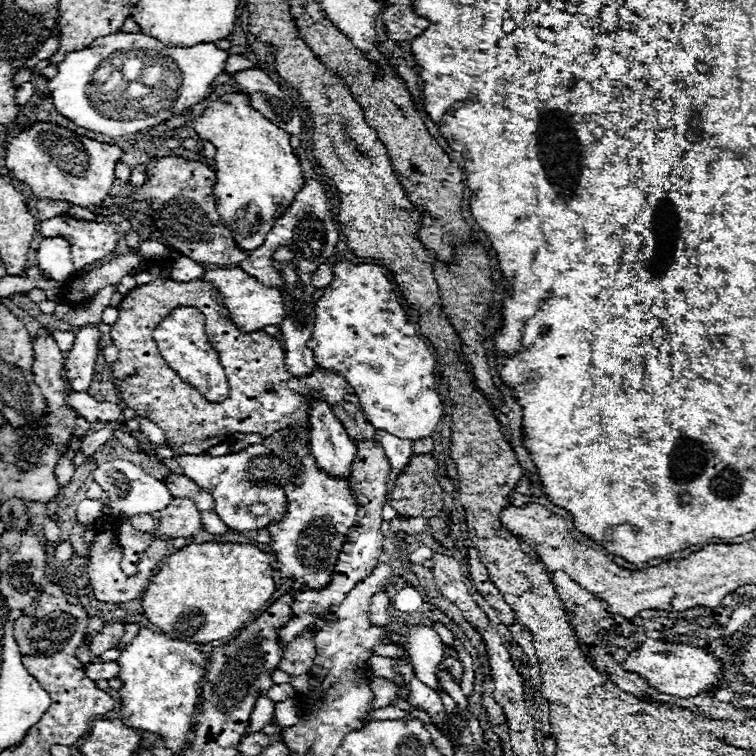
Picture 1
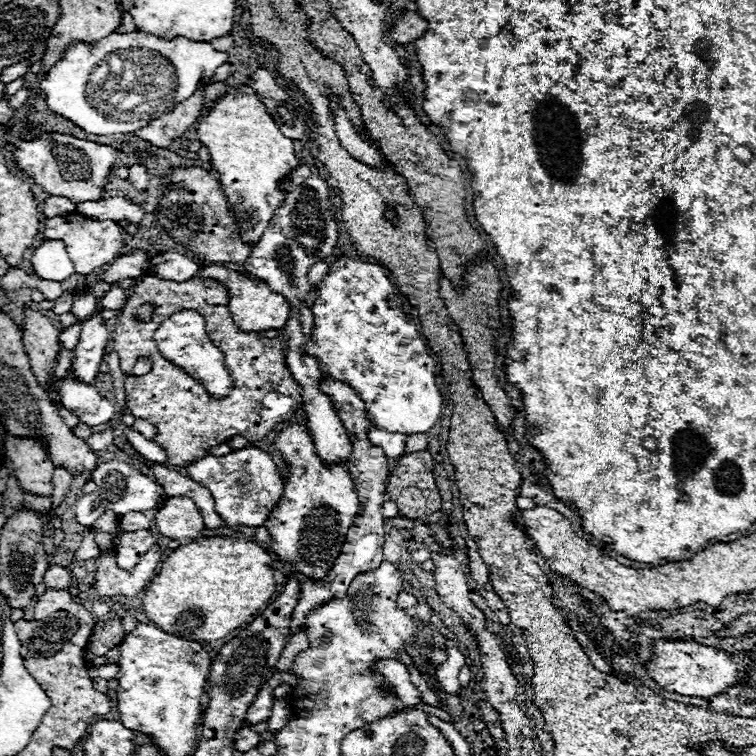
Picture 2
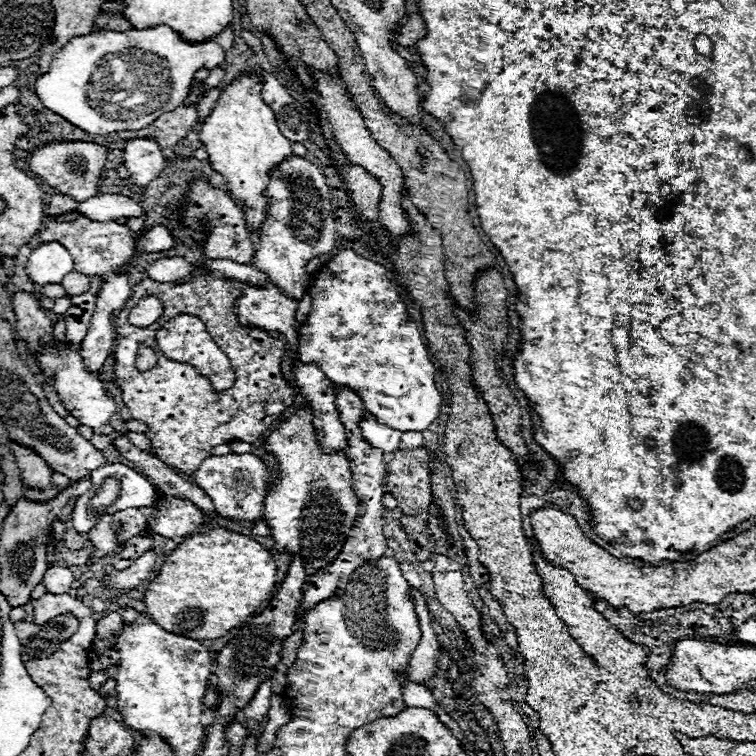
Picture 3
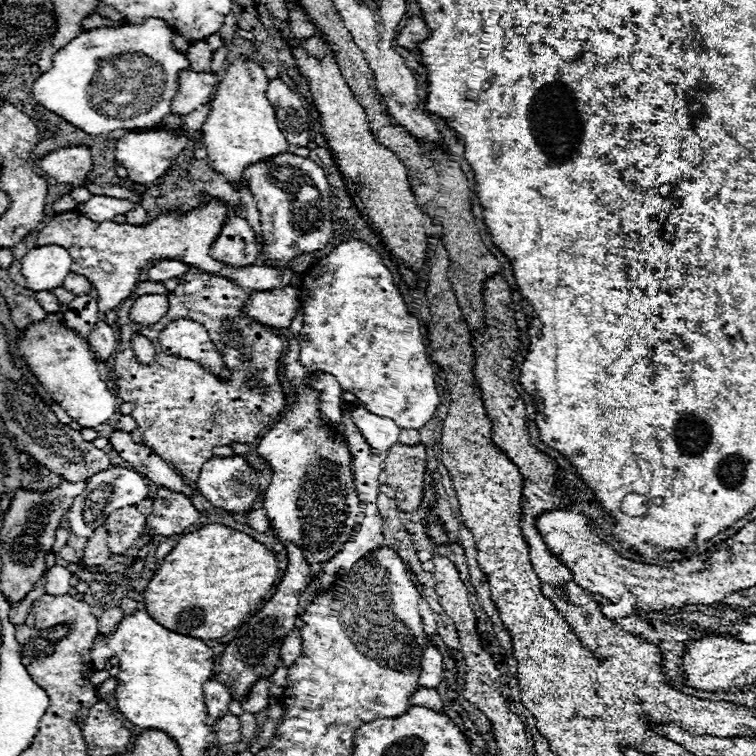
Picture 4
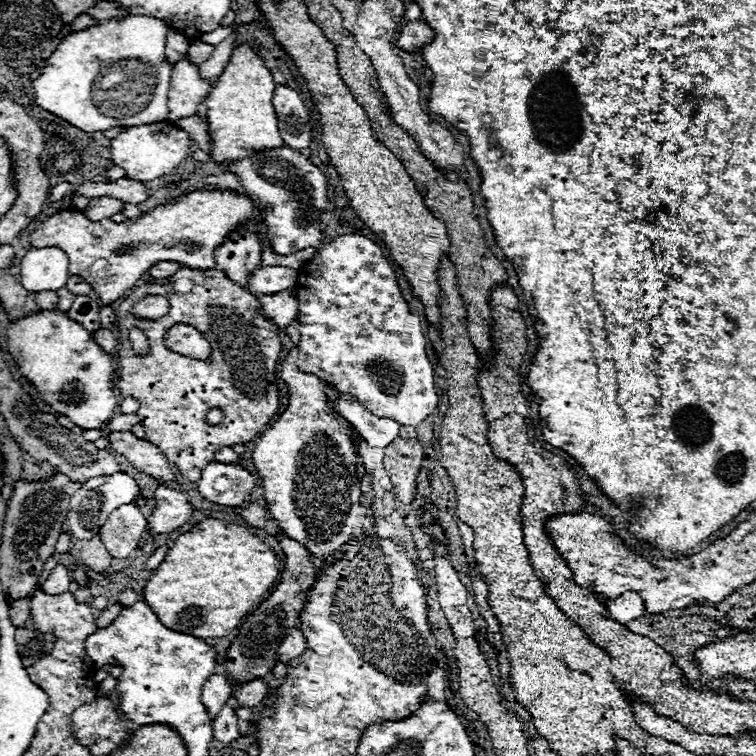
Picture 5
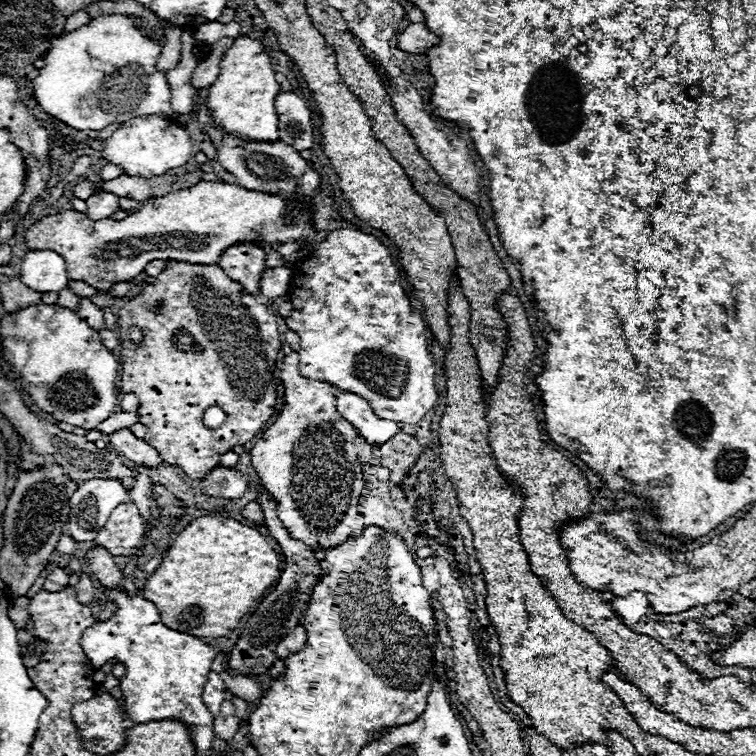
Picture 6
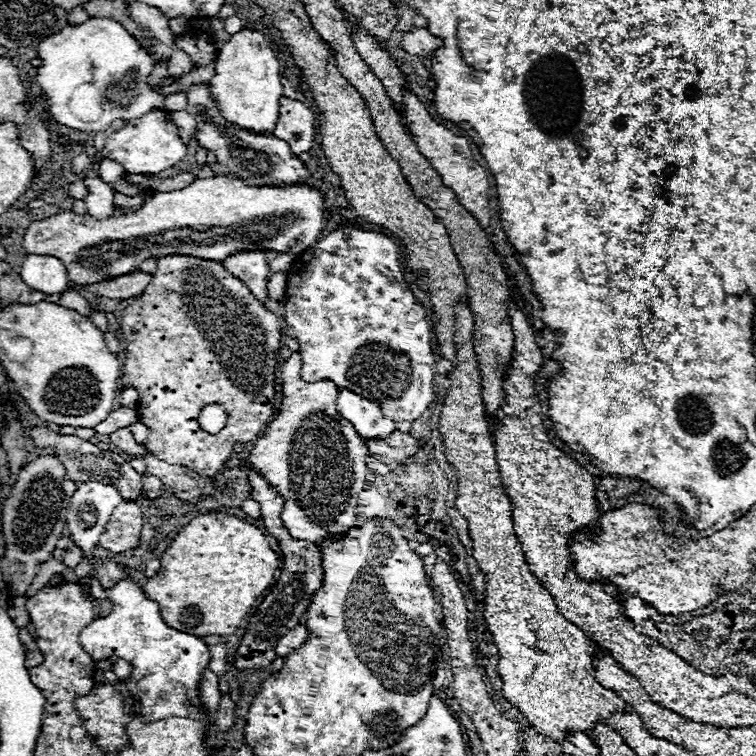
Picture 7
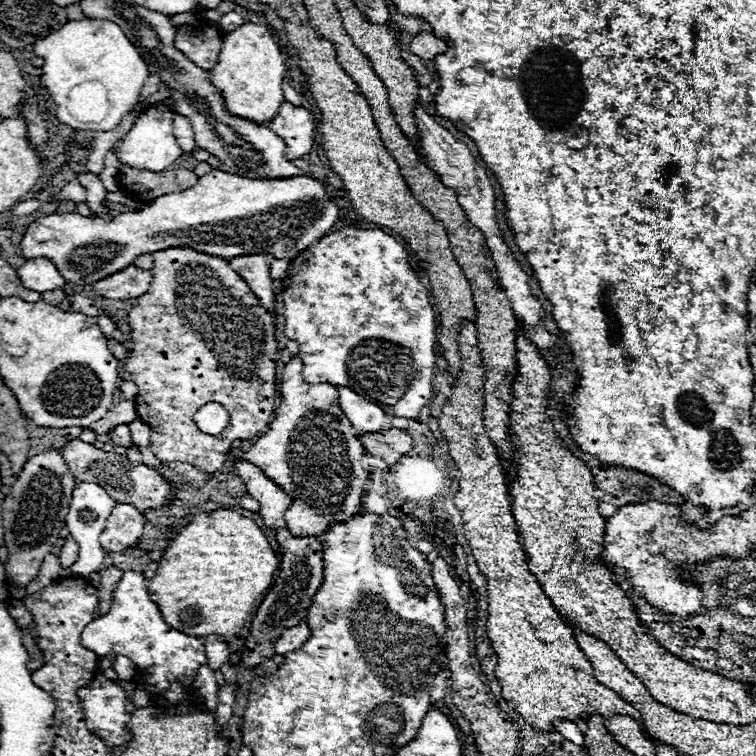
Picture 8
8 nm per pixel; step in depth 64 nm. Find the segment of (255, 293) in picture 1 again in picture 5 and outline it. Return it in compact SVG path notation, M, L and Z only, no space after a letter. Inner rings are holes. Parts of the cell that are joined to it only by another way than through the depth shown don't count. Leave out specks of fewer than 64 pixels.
M282 292L282 296L262 296L262 314L268 316L278 326L290 326L290 322L298 314L298 300L294 300L294 292ZM292 348L280 368L280 378L288 386L288 408L280 414L278 422L274 422L260 438L256 438L252 462L258 468L260 480L264 484L264 500L272 520L278 522L280 530L292 540L302 542L312 556L330 556L348 540L352 540L354 532L360 526L362 506L360 496L362 488L356 472L356 452L352 444L352 428L344 426L336 418L334 404L326 398L326 382L316 378L314 374L304 374L298 370L298 348Z

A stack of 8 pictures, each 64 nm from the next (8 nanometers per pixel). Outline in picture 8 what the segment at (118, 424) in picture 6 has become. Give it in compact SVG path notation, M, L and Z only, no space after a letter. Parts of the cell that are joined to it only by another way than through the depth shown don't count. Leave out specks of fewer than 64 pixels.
M122 398L120 402L116 402L116 406L114 406L102 420L94 422L94 424L90 426L90 430L92 430L94 434L108 434L110 428L114 428L116 424L128 424L128 422L132 422L134 418L138 418L138 414L136 414L136 402Z

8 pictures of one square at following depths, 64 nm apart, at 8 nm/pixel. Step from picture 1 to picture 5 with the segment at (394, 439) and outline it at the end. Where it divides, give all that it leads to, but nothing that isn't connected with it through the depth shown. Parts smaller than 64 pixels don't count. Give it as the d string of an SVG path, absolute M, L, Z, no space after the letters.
M340 398L336 404L336 412L352 424L352 428L374 448L384 448L390 444L398 432L400 424L390 418L378 418L374 416L360 400L352 398Z

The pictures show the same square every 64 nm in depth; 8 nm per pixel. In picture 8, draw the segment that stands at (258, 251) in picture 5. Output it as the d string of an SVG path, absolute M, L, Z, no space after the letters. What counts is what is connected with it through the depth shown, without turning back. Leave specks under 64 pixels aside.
M258 254L258 256L236 256L234 260L230 260L232 268L250 284L252 292L258 296L258 300L262 300L262 306L274 314L276 312L276 294L272 290L272 278L270 278L270 266L266 256Z

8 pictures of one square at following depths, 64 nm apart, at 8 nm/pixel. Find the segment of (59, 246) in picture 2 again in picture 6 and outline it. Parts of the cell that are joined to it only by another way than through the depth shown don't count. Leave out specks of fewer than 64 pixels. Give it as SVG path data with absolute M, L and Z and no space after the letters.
M28 252L22 258L20 278L38 292L60 292L68 286L66 262L56 252Z

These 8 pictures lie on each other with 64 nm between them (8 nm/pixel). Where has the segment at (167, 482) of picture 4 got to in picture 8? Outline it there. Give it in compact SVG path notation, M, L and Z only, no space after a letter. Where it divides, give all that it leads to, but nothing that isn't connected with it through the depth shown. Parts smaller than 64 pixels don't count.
M118 424L116 428L112 428L112 430L110 430L110 440L112 440L114 444L118 444L118 446L124 446L124 448L132 446L130 430L128 430L126 424Z

